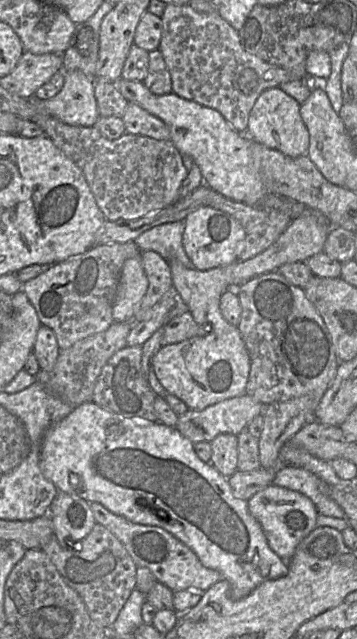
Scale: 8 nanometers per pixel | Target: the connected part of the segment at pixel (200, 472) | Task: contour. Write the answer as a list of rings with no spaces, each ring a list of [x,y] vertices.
[[[93,401],[85,402],[75,407],[65,418],[51,425],[46,431],[41,442],[40,469],[45,478],[51,481],[59,492],[77,496],[89,503],[100,503],[112,513],[123,516],[133,523],[156,526],[174,535],[197,555],[204,567],[219,572],[222,579],[229,582],[230,596],[233,600],[242,599],[261,583],[267,580],[279,579],[288,573],[287,562],[283,561],[270,548],[260,523],[249,512],[247,501],[234,496],[227,478],[210,462],[202,461],[195,453],[194,443],[183,436],[175,427],[169,427],[160,422],[128,418],[100,407]]]

